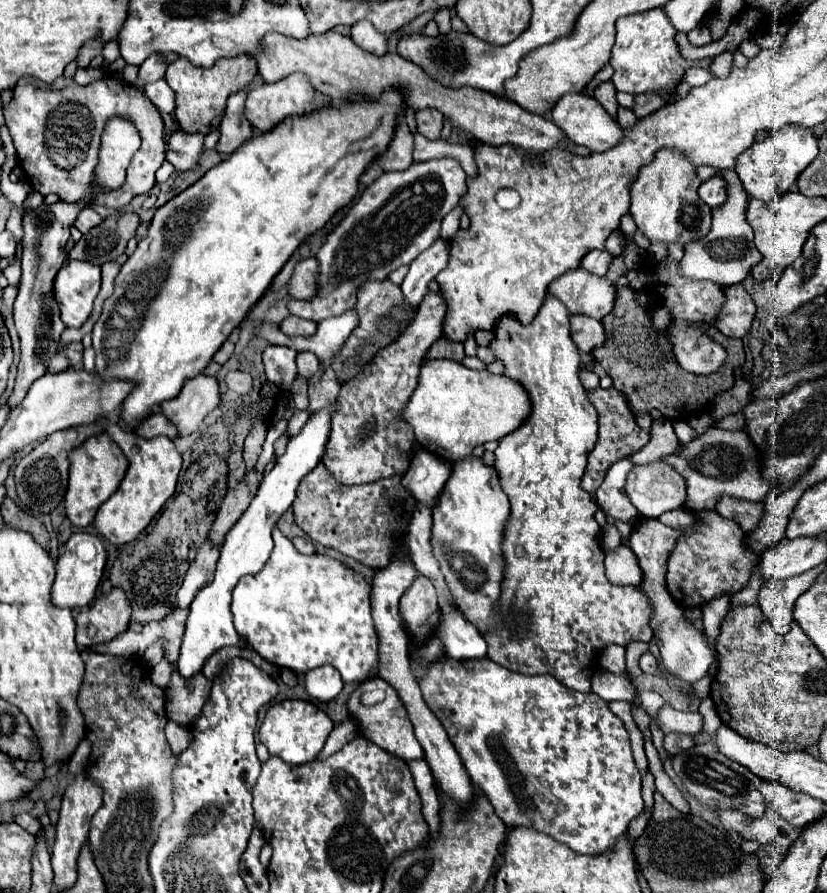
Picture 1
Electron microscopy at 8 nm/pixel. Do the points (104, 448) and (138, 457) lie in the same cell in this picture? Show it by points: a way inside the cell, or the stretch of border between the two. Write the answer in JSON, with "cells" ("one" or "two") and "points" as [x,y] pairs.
{"cells":"two","points":[[92,525],[99,507],[117,491],[129,468],[129,462],[123,450],[105,432]]}

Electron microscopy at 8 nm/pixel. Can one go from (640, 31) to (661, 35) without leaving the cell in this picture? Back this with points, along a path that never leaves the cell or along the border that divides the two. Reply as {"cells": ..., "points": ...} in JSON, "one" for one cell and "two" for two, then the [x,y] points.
{"cells":"one","points":[[651,33]]}

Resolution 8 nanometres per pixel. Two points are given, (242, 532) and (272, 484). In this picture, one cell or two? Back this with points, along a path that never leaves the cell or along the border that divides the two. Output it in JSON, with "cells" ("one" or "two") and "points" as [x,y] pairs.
{"cells":"one","points":[[255,508]]}

